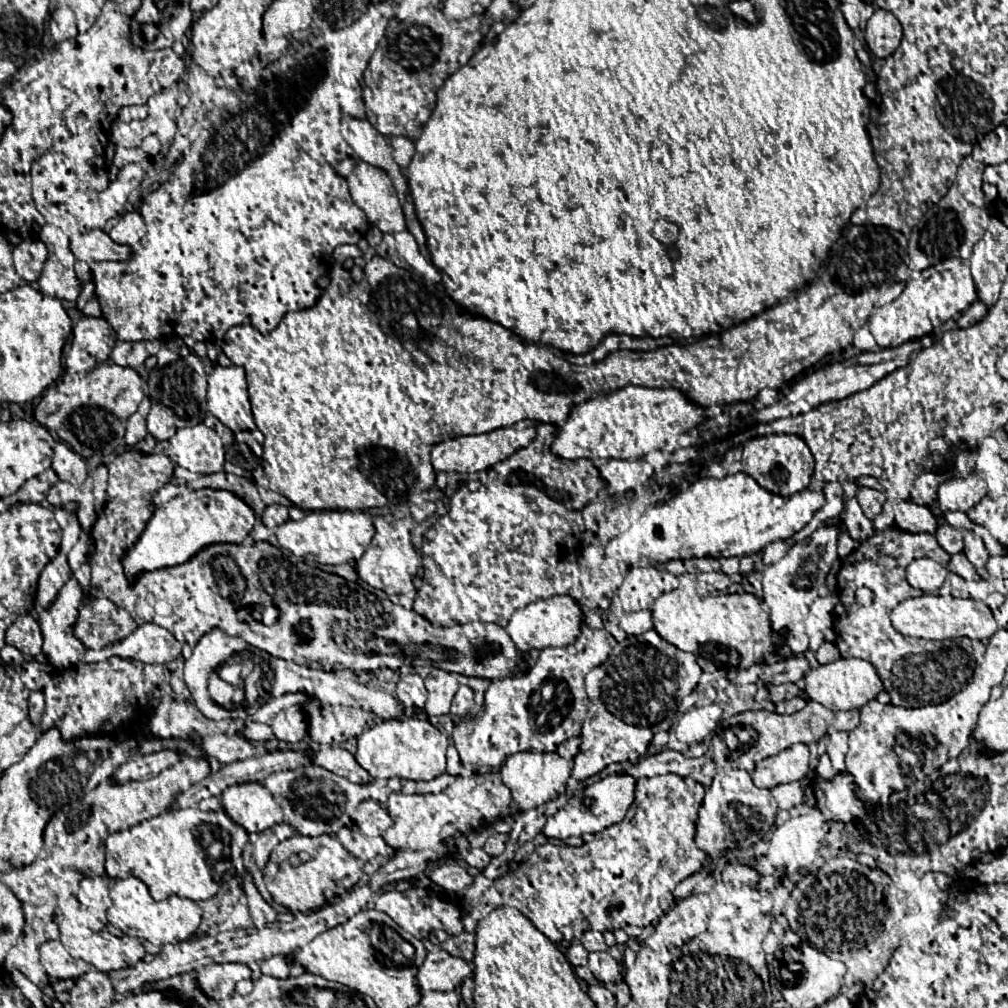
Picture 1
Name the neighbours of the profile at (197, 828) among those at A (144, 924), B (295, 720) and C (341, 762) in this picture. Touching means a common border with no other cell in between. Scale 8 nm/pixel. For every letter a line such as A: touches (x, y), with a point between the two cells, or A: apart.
A: touches (155, 898)
B: apart
C: apart

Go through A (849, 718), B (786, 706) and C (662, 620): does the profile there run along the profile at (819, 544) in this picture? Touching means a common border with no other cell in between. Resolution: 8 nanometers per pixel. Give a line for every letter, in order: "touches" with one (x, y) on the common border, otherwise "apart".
A: apart
B: apart
C: touches (769, 617)

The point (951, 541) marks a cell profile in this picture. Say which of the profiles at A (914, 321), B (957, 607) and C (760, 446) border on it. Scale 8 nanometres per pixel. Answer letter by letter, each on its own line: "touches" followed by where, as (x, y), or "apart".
A: apart
B: apart
C: apart

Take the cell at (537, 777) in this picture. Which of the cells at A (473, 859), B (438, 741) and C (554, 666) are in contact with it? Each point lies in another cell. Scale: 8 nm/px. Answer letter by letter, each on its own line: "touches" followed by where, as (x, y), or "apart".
A: apart
B: apart
C: touches (525, 750)

